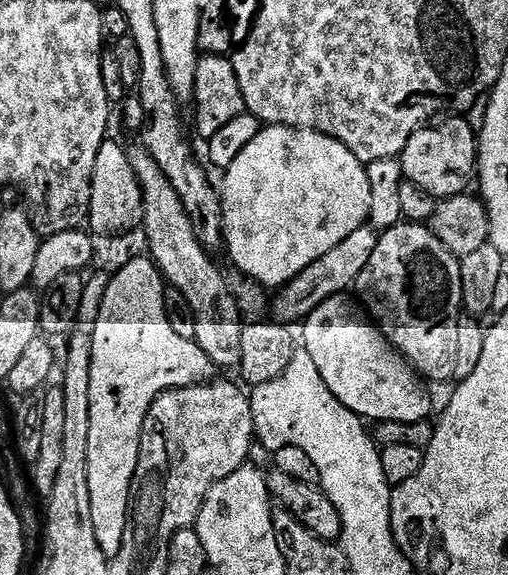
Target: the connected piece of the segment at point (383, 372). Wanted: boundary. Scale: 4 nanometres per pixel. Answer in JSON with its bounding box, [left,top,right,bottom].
[302,296,432,423]

